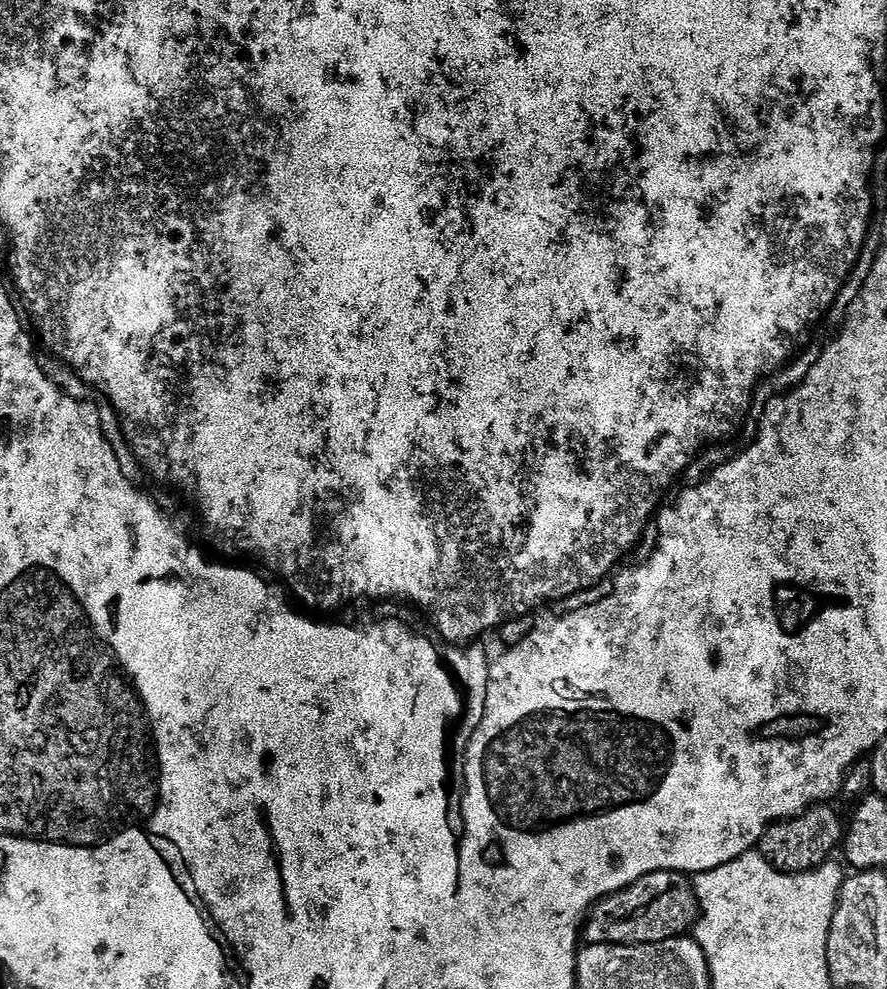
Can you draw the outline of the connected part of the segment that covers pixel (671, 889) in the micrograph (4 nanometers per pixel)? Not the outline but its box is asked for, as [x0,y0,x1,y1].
[582,872,700,944]

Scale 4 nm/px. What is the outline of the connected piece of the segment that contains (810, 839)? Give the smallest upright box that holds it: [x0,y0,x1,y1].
[758,803,845,873]

